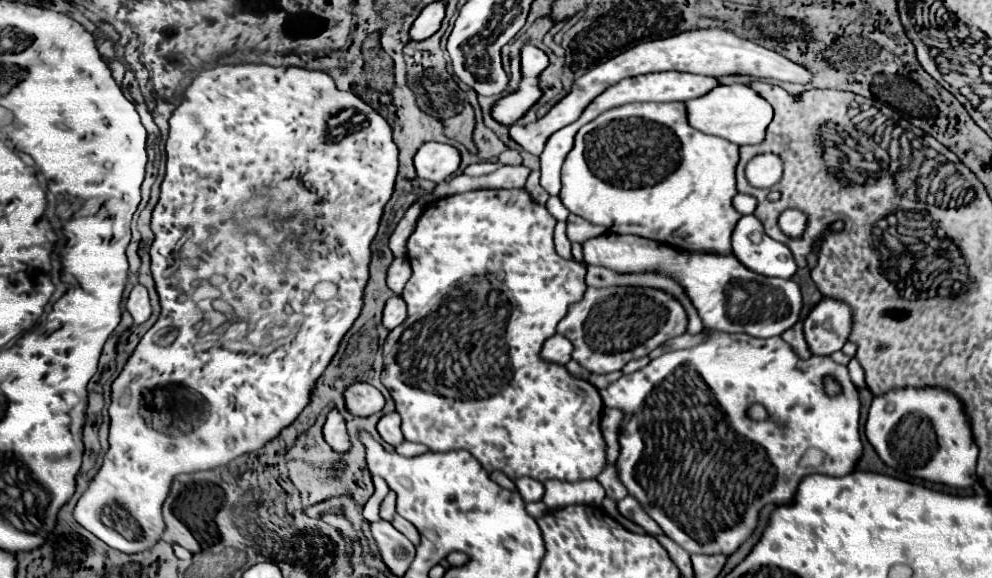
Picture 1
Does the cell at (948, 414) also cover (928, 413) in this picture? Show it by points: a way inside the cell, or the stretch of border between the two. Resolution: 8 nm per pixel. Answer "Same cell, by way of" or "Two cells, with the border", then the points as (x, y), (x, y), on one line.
Same cell, by way of (938, 415)

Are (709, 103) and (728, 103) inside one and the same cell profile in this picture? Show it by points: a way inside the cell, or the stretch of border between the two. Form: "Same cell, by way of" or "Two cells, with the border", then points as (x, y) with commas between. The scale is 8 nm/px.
Same cell, by way of (719, 102)

